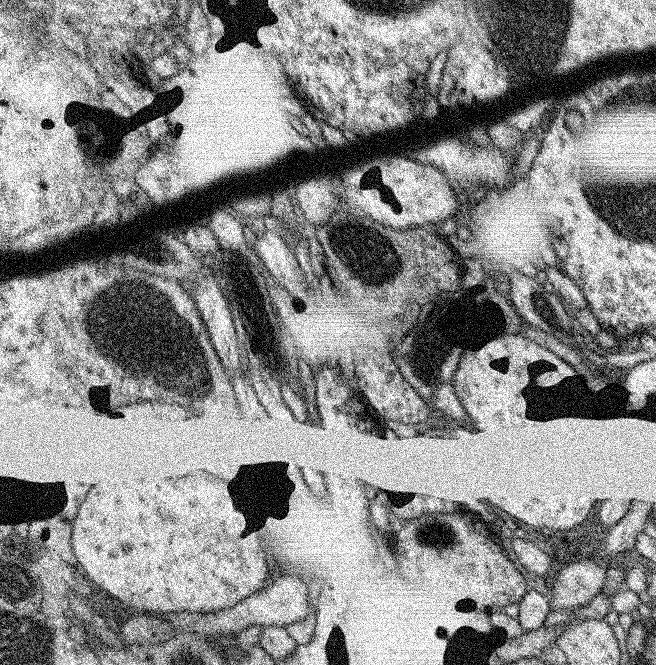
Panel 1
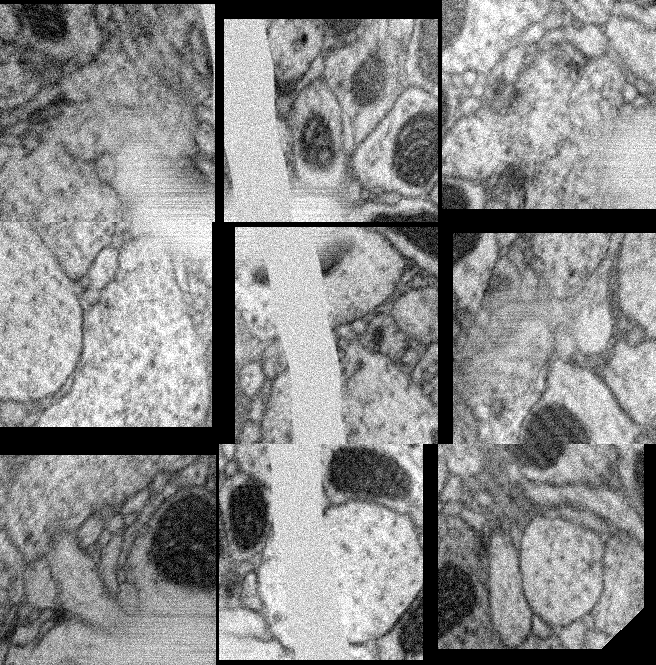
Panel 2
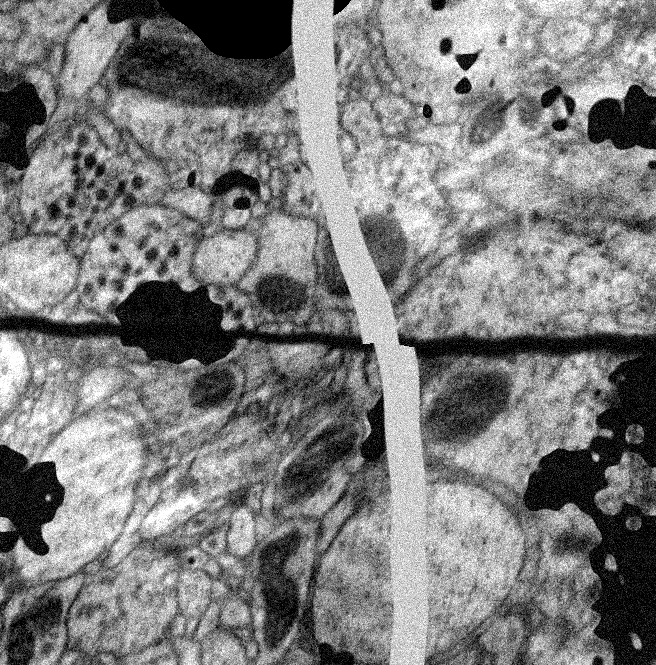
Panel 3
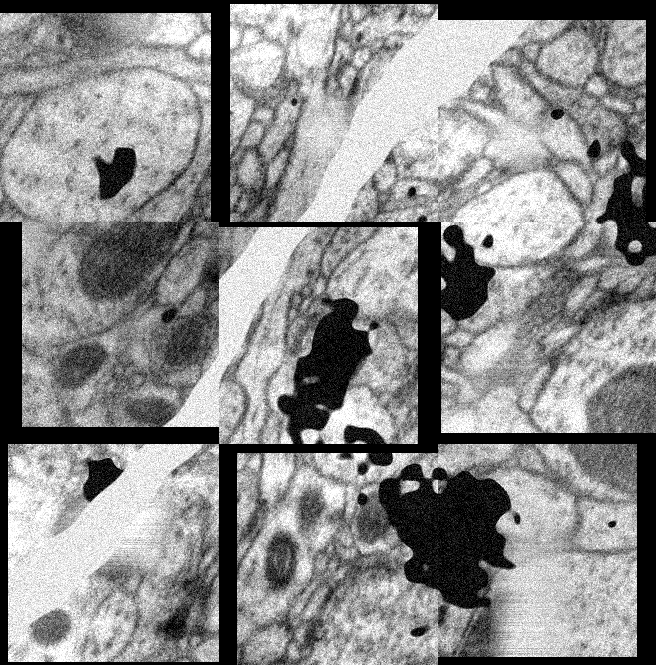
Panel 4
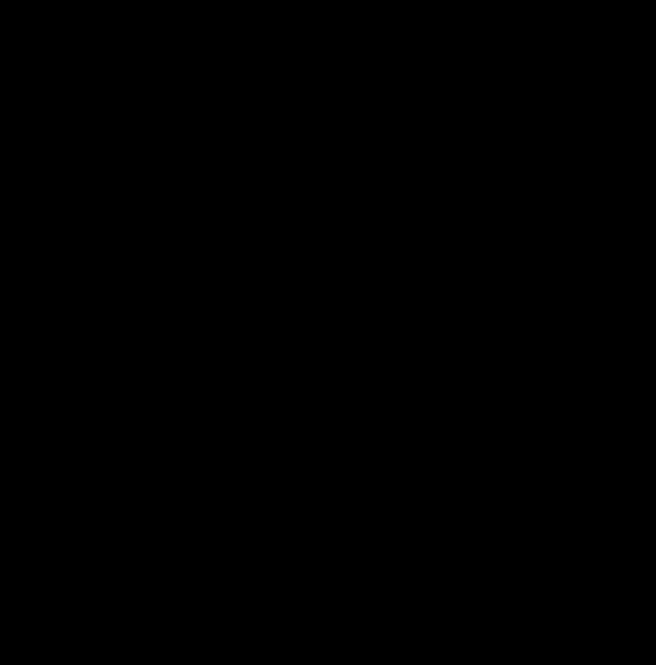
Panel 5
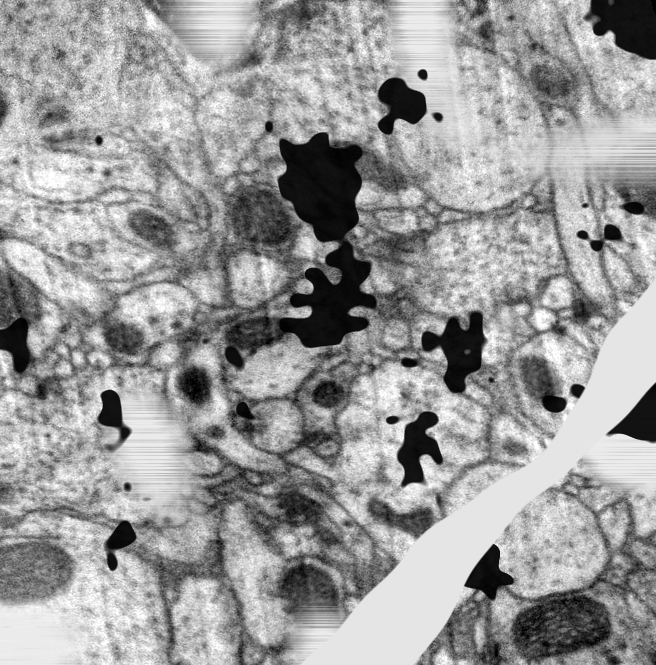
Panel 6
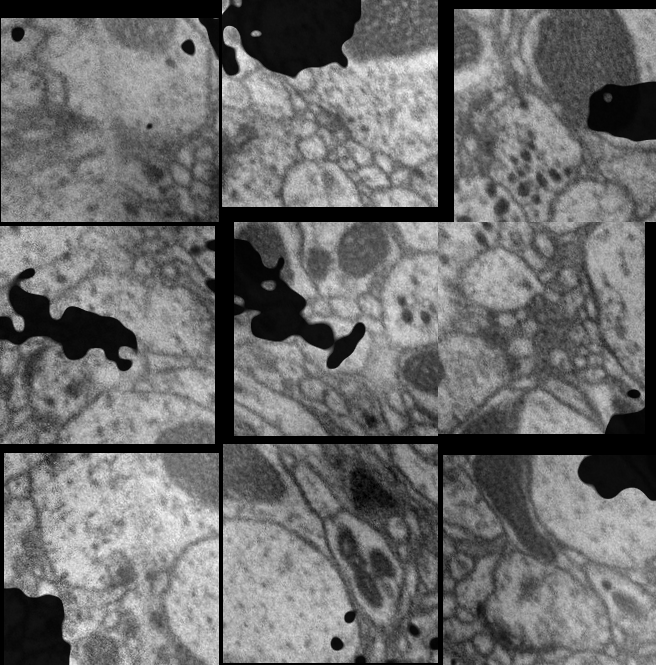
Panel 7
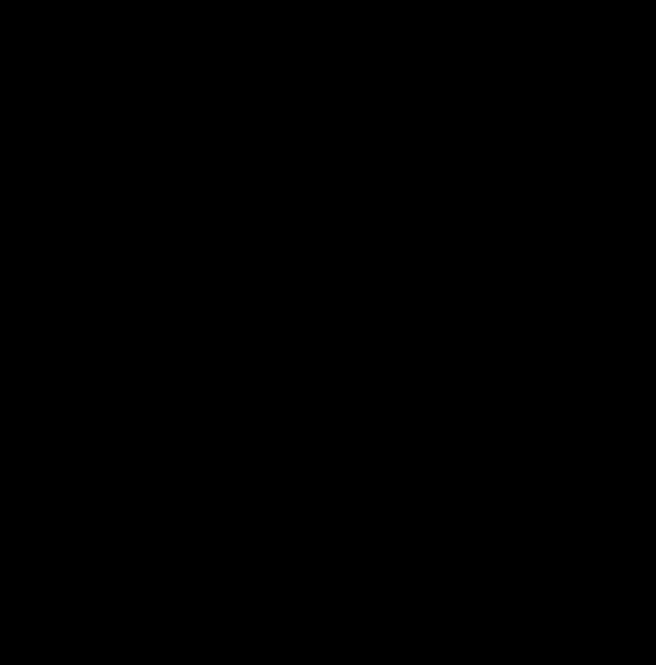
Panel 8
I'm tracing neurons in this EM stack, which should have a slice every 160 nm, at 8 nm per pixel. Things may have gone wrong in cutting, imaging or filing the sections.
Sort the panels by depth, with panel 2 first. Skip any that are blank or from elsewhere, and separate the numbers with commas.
2, 6, 4, 1, 7, 3

